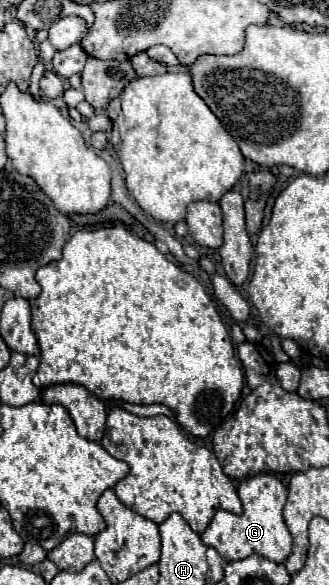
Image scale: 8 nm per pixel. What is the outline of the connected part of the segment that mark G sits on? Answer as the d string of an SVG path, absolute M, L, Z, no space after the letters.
M256 474L240 482L238 496L244 504L244 512L236 516L232 512L218 510L206 532L200 534L202 542L212 546L226 562L244 560L250 554L258 554L272 562L284 562L292 552L292 536L282 518L282 508L288 498L286 486L274 474Z

